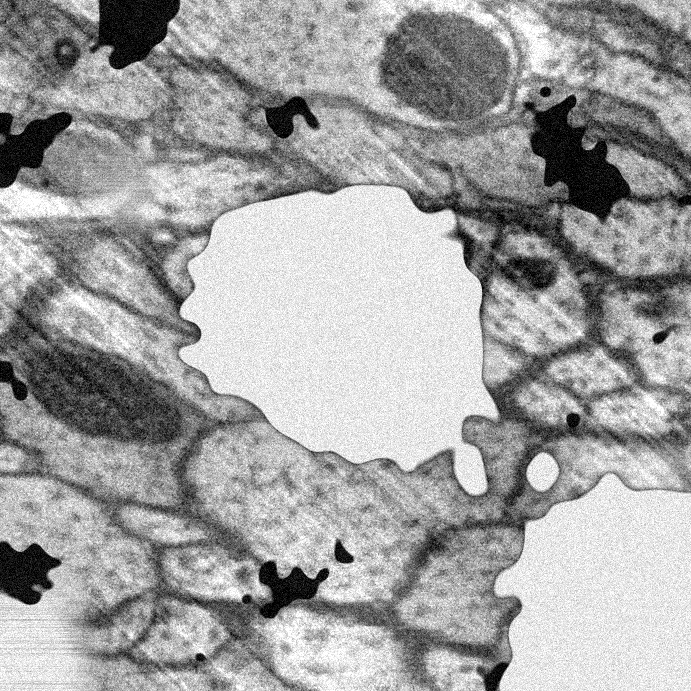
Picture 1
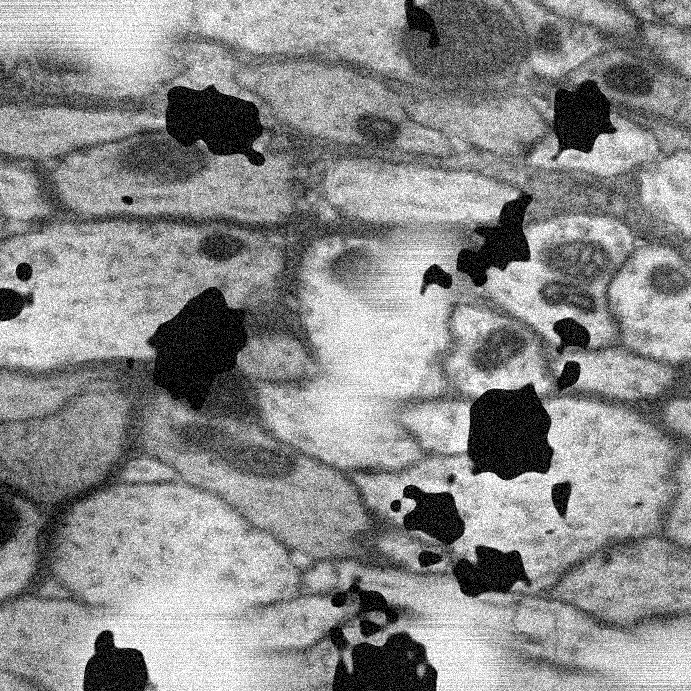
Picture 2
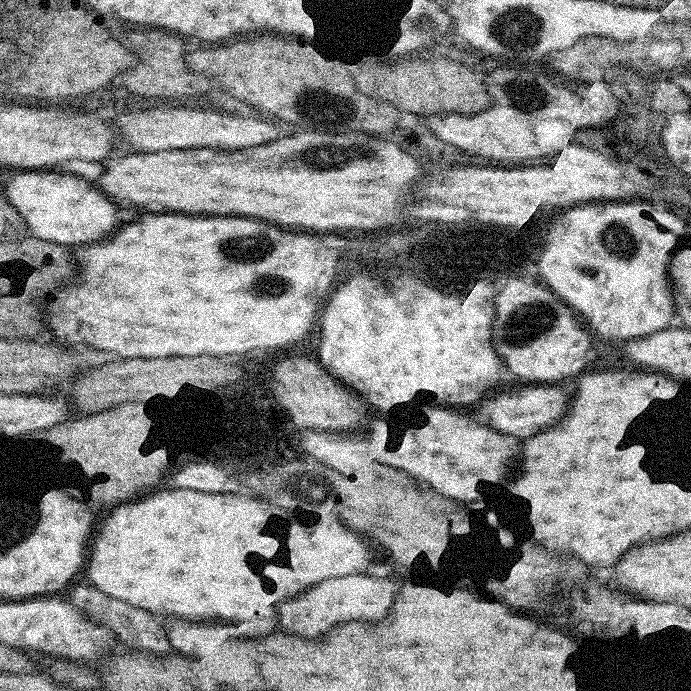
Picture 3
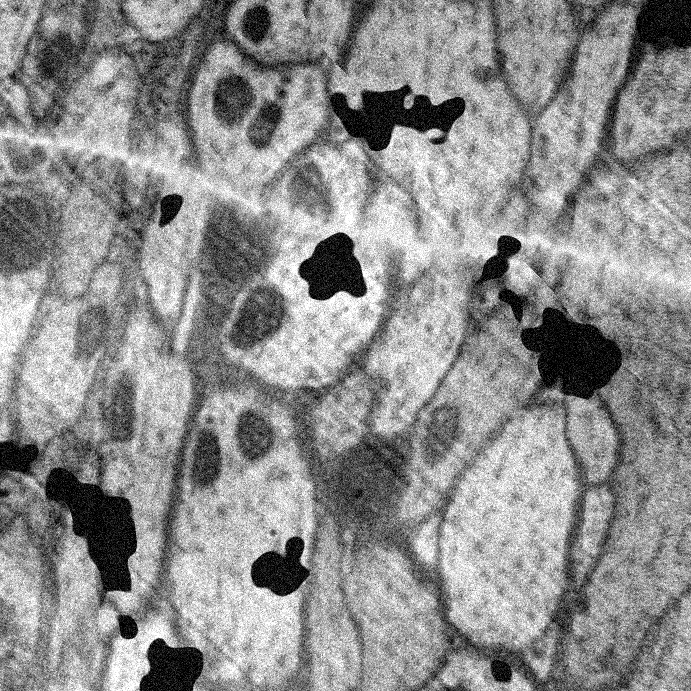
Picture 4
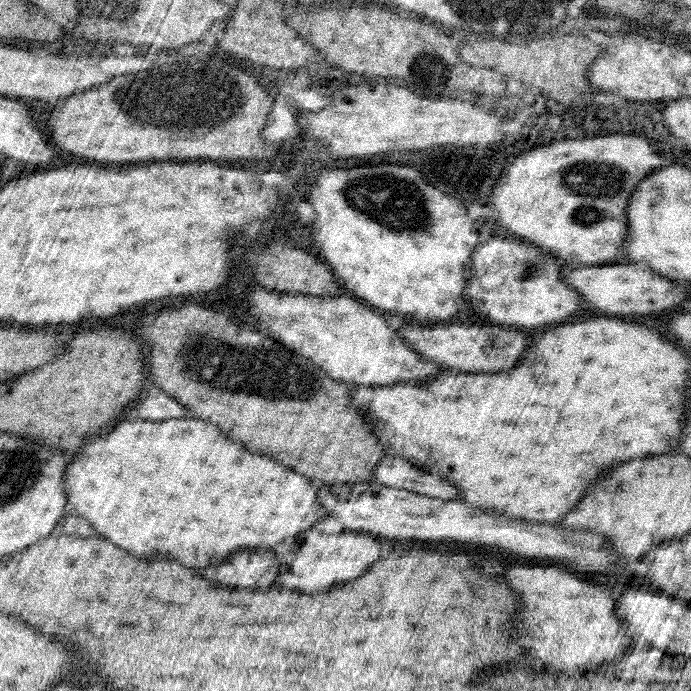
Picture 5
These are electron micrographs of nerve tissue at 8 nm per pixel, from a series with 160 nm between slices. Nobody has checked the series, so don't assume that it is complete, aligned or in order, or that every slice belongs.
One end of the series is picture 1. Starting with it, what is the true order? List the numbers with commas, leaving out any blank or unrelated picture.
1, 5, 2, 4, 3

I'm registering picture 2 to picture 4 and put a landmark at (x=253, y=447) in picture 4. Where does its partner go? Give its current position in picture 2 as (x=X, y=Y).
(x=261, y=290)

